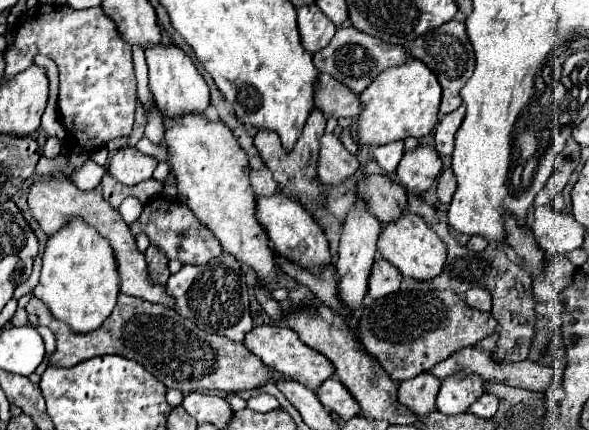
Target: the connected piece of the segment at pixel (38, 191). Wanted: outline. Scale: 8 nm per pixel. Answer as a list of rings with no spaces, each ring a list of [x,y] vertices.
[[[52,177],[52,179],[46,179],[46,181],[38,181],[38,183],[34,183],[30,187],[30,191],[28,191],[28,207],[32,211],[32,217],[38,221],[40,229],[46,235],[56,233],[68,219],[82,217],[88,225],[92,225],[102,237],[106,237],[110,241],[110,245],[112,245],[112,249],[116,253],[116,261],[118,261],[118,269],[120,269],[120,277],[122,277],[120,291],[126,293],[126,295],[150,301],[150,303],[158,303],[158,305],[174,309],[174,299],[166,293],[166,285],[150,281],[144,253],[138,251],[136,239],[130,233],[130,227],[122,221],[122,217],[120,217],[120,213],[116,209],[112,209],[110,205],[106,205],[106,201],[102,201],[102,191],[98,187],[86,193],[86,191],[80,191],[66,177]]]

